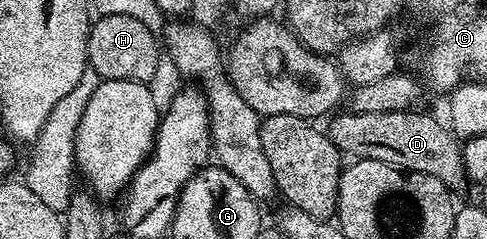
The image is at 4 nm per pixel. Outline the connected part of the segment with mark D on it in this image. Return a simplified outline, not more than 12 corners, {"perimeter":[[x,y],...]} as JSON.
{"perimeter":[[421,110],[334,115],[338,152],[467,184],[462,145]]}

